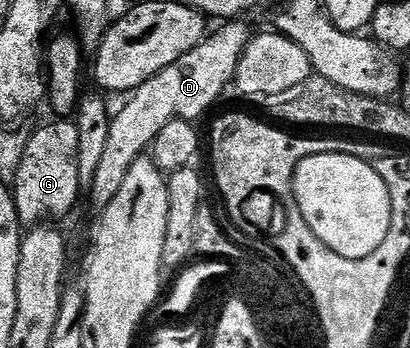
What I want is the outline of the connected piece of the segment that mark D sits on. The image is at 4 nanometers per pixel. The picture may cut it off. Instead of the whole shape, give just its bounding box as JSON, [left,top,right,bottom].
[89,22,253,209]

